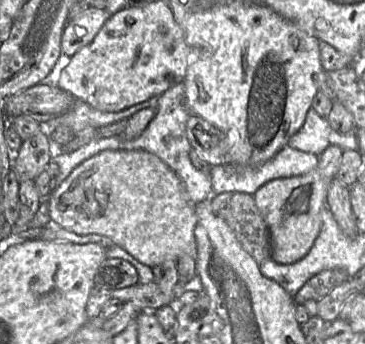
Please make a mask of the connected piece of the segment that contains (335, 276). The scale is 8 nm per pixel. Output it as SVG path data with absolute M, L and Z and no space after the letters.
M342 268L321 271L312 276L292 298L296 305L302 305L307 300L319 301L348 279L347 272Z

